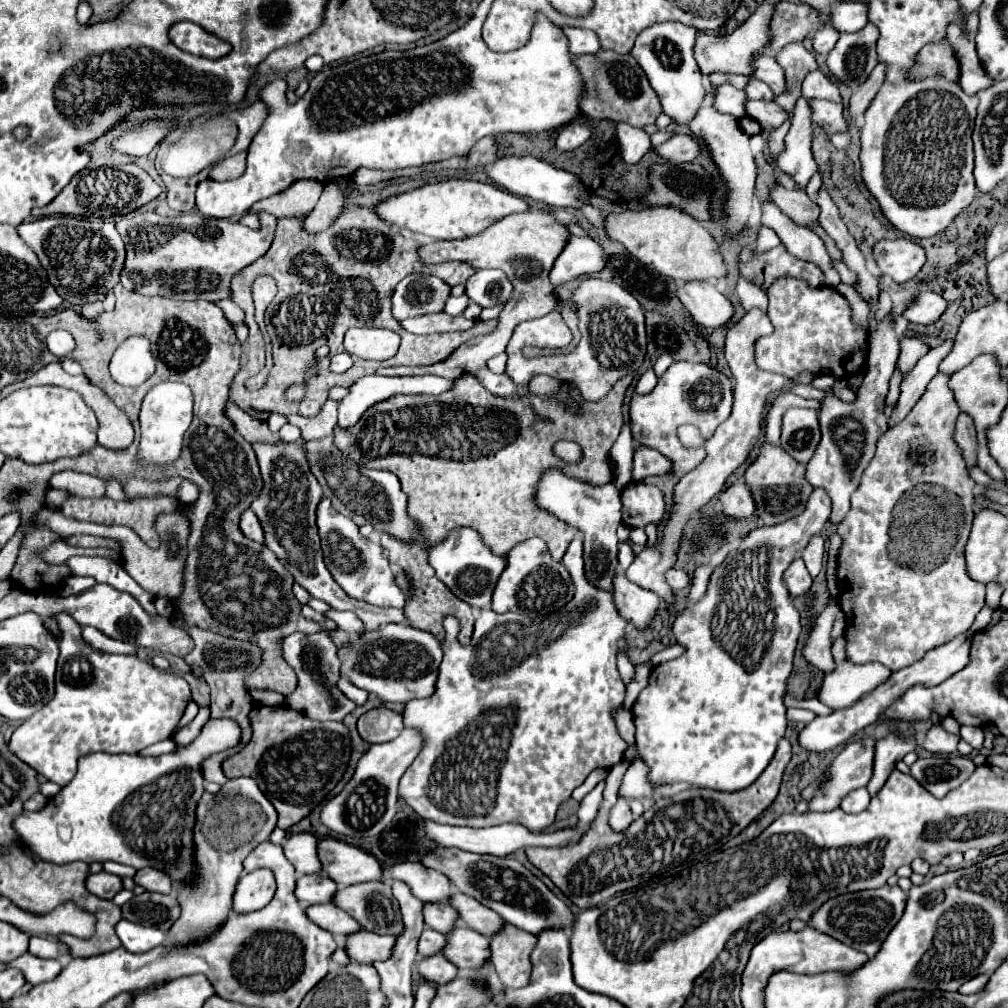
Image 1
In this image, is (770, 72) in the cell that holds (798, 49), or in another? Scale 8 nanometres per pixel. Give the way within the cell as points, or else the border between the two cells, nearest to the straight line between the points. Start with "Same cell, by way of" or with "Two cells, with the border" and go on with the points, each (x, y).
Two cells, with the border (775, 56), (776, 61), (781, 65), (781, 68), (784, 68), (785, 80), (787, 83), (787, 89), (785, 90), (785, 93), (775, 96)

